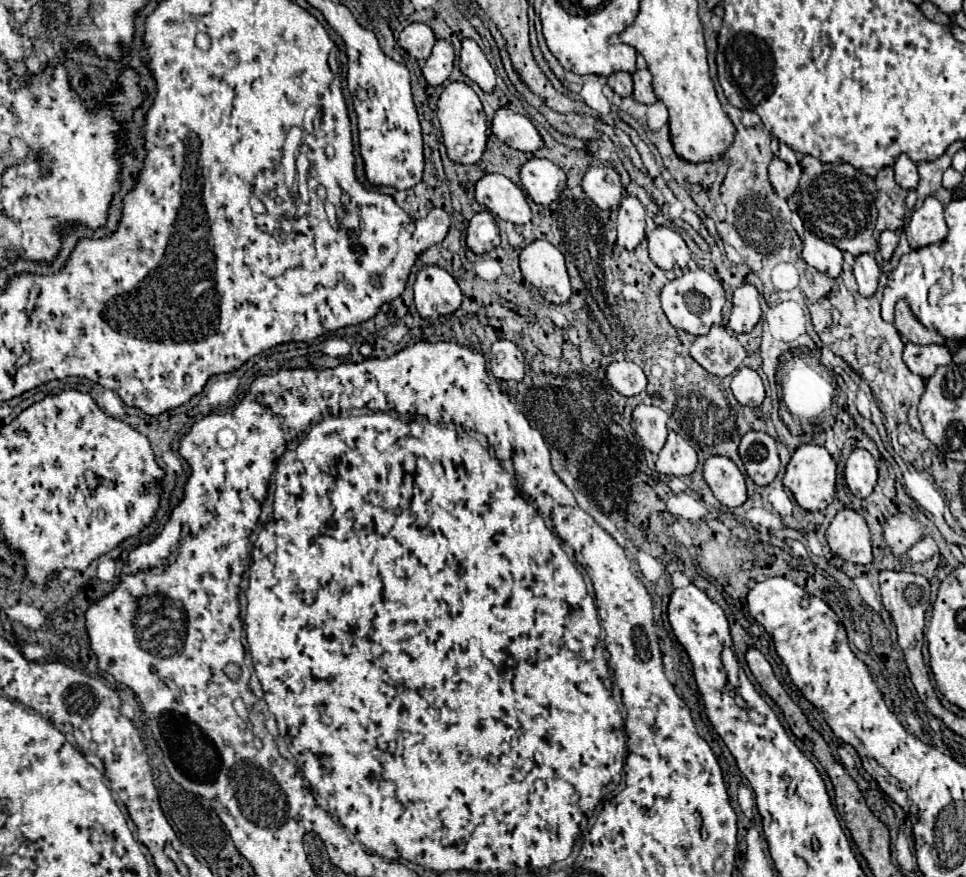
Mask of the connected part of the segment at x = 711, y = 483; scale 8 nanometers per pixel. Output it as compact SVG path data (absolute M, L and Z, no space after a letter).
M711 456L703 464L703 478L713 496L723 506L741 506L747 500L745 478L741 470L725 456Z

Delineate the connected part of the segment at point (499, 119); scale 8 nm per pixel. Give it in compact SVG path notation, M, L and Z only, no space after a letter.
M505 106L495 110L491 130L501 142L521 152L535 152L543 146L543 140L533 122L523 114L515 114L511 108Z

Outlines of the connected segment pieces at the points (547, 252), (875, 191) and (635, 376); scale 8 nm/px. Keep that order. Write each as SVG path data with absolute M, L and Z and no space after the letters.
M535 240L519 254L523 278L539 290L539 294L553 302L565 304L571 298L569 274L563 254L547 240Z
M805 156L801 160L801 170L799 216L811 234L839 250L853 256L875 254L875 250L879 250L879 242L873 232L877 218L881 218L881 210L893 210L893 230L901 230L905 226L907 190L895 182L893 168L883 168L877 178L869 178L851 164L823 164L813 156Z
M613 362L605 368L605 376L611 386L623 396L635 396L647 386L643 370L633 362Z

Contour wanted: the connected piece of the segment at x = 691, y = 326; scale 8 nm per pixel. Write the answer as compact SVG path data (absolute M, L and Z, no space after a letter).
M695 268L695 270L685 272L681 278L675 278L663 286L661 304L663 304L663 312L667 314L669 322L677 330L685 330L689 334L703 336L709 332L711 326L721 324L721 310L725 306L725 292L723 292L723 286L717 278L713 278L711 274L707 274L701 268Z

